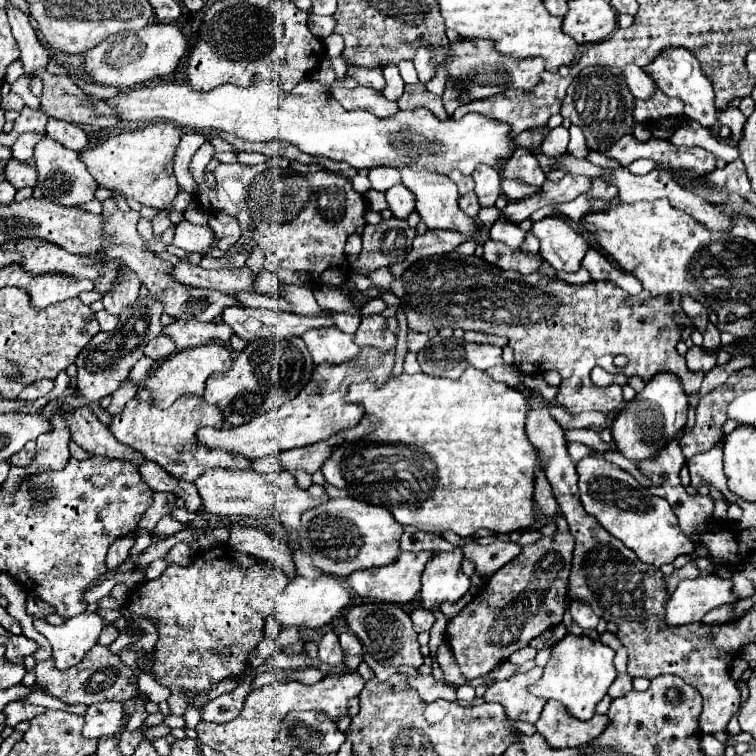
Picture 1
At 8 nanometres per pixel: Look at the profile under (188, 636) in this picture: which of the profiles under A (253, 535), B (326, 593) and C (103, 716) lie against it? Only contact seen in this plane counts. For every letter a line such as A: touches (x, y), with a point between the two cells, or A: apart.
A: touches (245, 552)
B: touches (279, 595)
C: apart

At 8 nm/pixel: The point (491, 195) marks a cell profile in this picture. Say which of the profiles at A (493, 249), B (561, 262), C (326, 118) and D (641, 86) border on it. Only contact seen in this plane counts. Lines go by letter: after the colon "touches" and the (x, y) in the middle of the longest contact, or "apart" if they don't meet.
A: apart
B: apart
C: touches (486, 165)
D: apart

